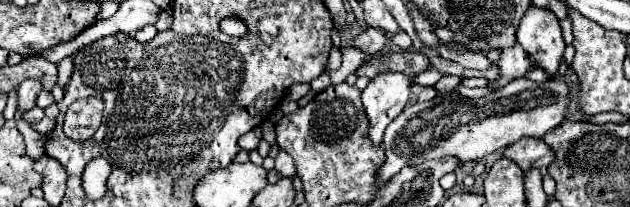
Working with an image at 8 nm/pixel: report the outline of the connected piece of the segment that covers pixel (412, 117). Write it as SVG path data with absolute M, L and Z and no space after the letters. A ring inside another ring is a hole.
M518 78L480 100L470 100L458 92L450 92L442 96L438 94L422 104L412 104L386 128L382 140L386 160L380 164L380 170L376 170L376 186L386 186L386 182L404 166L418 166L420 162L440 160L446 156L458 158L460 164L482 160L488 154L518 142L520 138L542 138L548 130L564 122L568 102L570 90L566 82L546 80L536 84L528 78Z

